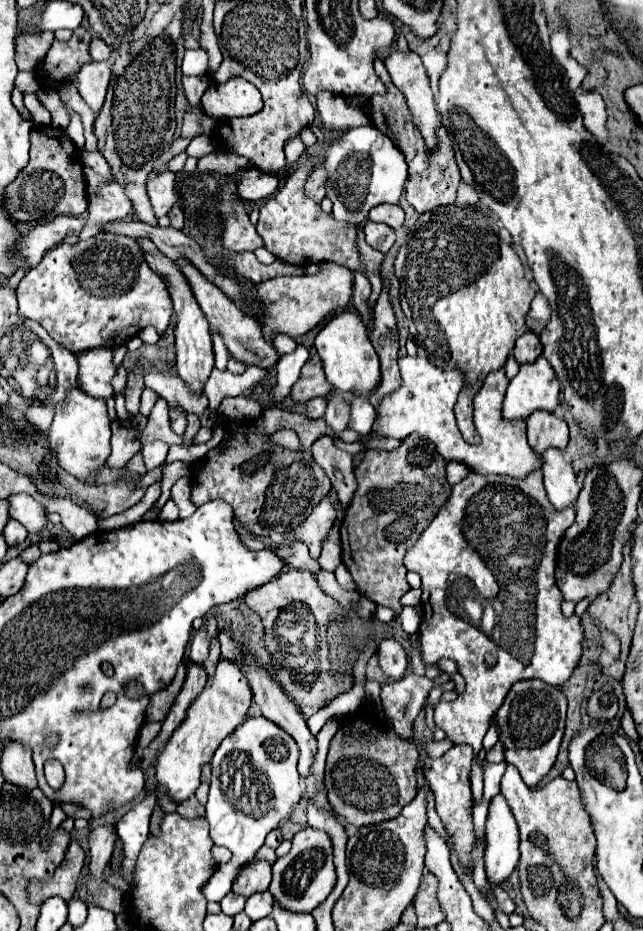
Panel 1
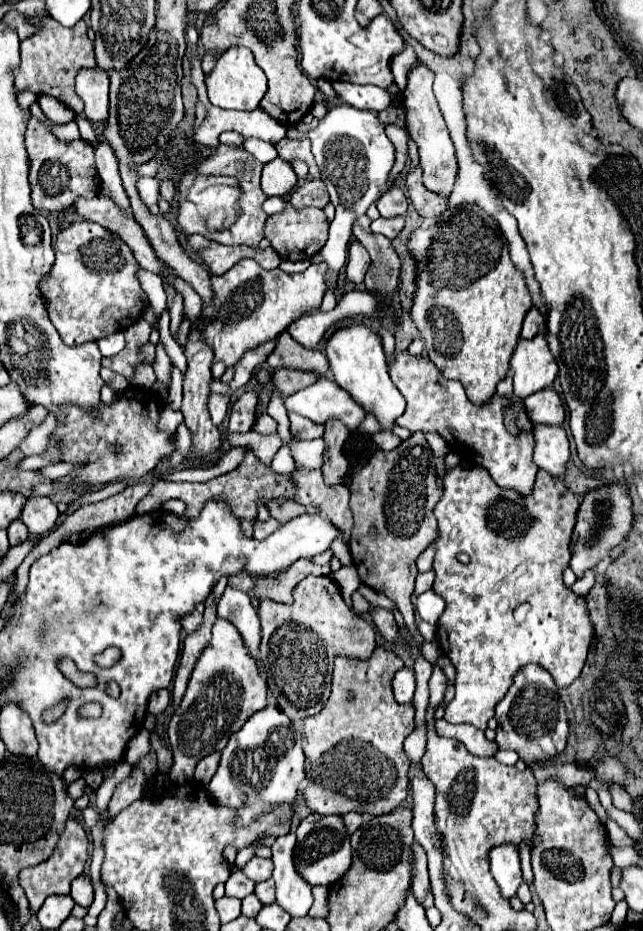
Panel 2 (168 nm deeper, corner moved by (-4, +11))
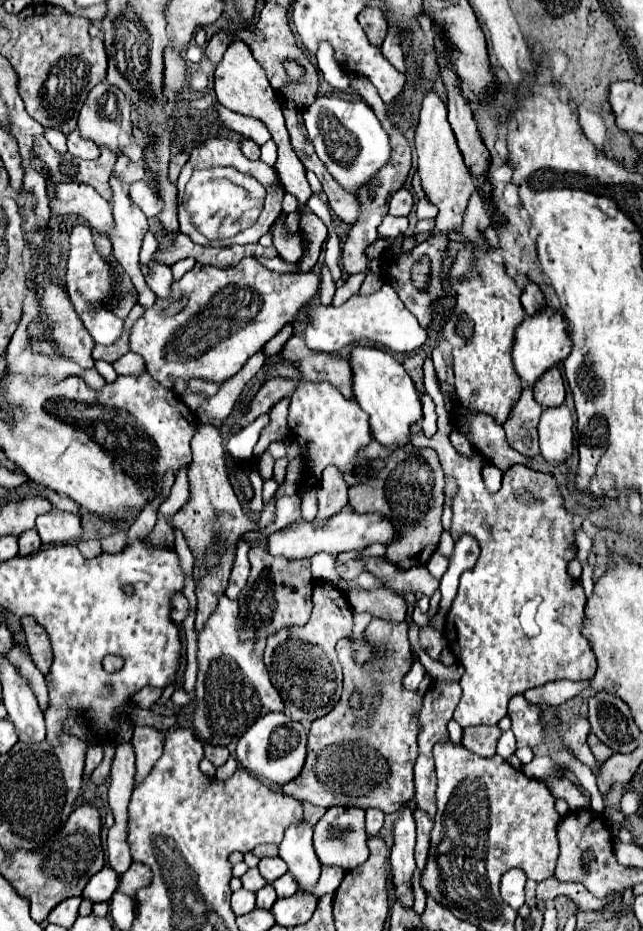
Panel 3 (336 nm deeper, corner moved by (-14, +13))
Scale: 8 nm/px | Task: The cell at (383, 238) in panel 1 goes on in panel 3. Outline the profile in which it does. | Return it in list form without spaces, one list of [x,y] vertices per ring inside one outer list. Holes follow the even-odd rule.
[[[386,215],[384,221],[378,227],[378,233],[382,239],[396,239],[400,235],[404,235],[408,229],[408,219],[406,217],[392,217]]]

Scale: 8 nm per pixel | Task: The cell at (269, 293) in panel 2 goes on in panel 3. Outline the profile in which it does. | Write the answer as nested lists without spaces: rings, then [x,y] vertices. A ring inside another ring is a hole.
[[[254,257],[242,259],[234,267],[218,269],[218,267],[206,267],[196,263],[180,281],[174,281],[170,287],[170,295],[182,297],[188,295],[188,305],[172,317],[162,315],[162,309],[170,305],[168,297],[156,297],[156,303],[148,309],[144,309],[144,315],[132,325],[130,329],[130,351],[144,357],[146,371],[166,389],[172,389],[176,379],[206,379],[212,383],[224,383],[232,375],[236,375],[242,365],[252,357],[256,351],[260,351],[286,323],[294,319],[294,315],[312,301],[312,297],[318,293],[320,277],[314,273],[276,273],[260,263],[256,263]]]

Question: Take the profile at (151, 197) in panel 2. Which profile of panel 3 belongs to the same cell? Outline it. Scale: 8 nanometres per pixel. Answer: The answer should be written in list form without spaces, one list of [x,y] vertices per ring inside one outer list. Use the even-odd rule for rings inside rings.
[[[136,181],[130,185],[130,201],[142,209],[146,217],[154,217],[160,211],[160,197],[146,185],[146,181]]]

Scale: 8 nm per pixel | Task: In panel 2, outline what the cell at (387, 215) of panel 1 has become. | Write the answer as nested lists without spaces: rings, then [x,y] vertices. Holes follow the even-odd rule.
[[[392,187],[388,189],[380,199],[378,199],[378,211],[382,217],[396,217],[396,215],[406,215],[406,195],[402,193],[402,189]]]

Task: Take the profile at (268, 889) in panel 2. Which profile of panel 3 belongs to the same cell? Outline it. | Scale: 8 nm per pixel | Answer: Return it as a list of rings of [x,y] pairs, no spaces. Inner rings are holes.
[[[284,873],[280,879],[276,879],[274,883],[274,889],[278,893],[278,897],[292,897],[296,891],[298,891],[298,885],[294,881],[294,877],[290,873]]]

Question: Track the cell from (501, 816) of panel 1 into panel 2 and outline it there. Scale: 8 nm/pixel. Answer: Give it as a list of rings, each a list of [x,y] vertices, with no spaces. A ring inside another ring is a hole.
[[[512,843],[498,845],[490,851],[490,871],[500,887],[502,897],[510,899],[516,895],[516,889],[522,883],[522,871],[520,871],[520,857],[518,847]]]

